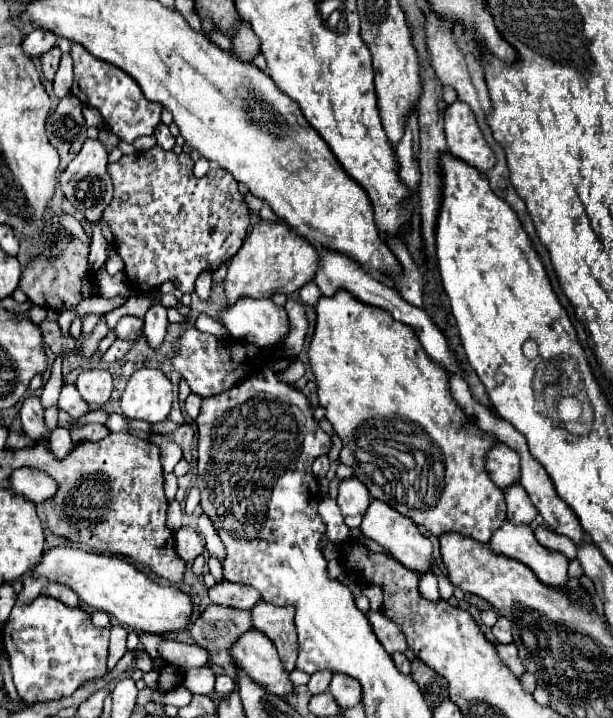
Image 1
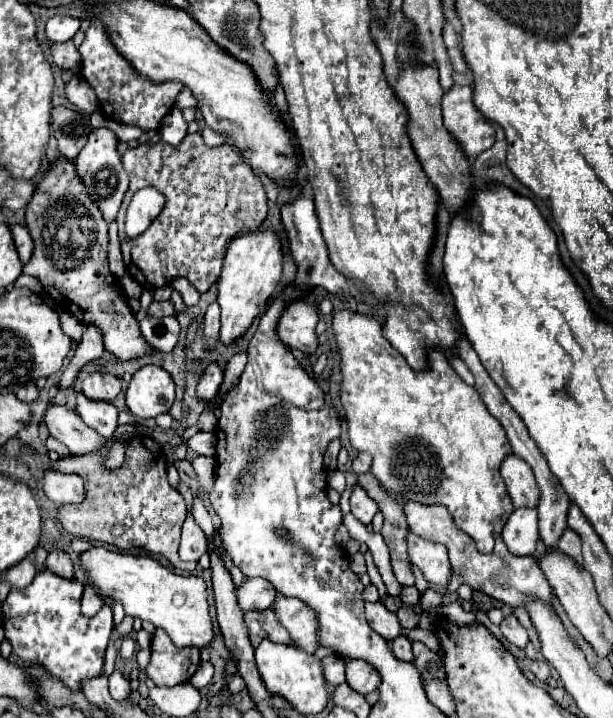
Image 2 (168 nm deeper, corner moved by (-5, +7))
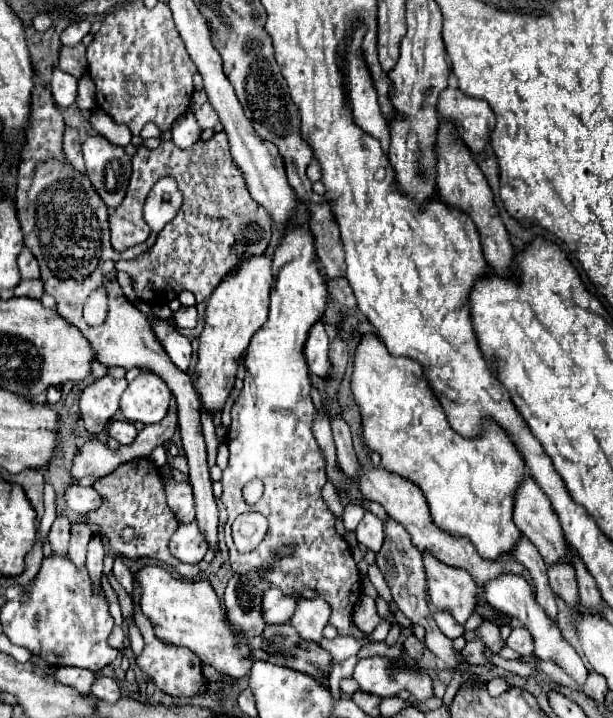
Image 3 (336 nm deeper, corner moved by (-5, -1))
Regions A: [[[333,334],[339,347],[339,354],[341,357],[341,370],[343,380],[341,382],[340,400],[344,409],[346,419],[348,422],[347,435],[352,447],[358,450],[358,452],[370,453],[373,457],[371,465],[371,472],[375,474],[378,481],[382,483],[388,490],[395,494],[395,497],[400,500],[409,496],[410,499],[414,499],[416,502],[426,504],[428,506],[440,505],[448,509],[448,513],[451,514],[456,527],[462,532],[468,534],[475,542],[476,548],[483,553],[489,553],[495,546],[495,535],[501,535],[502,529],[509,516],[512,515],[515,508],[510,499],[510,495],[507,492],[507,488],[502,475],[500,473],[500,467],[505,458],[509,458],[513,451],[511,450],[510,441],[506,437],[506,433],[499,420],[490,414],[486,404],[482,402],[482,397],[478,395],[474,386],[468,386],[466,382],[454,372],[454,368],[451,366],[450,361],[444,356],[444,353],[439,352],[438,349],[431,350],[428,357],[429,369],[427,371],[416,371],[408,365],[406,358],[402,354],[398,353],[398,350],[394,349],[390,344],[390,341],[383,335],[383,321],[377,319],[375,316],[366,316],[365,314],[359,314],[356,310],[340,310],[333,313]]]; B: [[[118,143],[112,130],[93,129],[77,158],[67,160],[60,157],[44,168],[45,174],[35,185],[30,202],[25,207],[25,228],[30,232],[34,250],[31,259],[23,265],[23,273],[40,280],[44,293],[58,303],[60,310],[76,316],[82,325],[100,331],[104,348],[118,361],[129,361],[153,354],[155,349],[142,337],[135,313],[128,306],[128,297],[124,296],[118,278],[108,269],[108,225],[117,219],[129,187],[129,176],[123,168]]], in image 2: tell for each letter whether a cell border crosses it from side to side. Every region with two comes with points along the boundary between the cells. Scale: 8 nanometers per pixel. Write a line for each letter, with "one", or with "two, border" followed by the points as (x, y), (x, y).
A: one
B: two, border (75, 159), (74, 165), (86, 193), (96, 203), (104, 220), (109, 224)

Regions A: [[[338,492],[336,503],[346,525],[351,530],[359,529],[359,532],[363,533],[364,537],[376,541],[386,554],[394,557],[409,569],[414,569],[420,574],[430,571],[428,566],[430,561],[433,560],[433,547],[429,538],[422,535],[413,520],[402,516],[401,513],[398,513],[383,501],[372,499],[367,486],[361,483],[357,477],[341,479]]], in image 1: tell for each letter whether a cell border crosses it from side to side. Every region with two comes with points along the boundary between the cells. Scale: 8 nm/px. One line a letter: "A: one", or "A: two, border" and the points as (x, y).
A: two, border (372, 499), (361, 517), (358, 528)

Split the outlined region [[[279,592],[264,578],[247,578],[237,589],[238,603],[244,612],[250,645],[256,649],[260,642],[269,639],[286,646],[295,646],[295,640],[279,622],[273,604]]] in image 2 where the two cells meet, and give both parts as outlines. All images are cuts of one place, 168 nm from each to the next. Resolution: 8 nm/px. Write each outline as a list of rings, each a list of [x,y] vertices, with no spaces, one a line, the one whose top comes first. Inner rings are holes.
[[[260,577],[247,578],[237,589],[238,603],[244,613],[273,609],[277,594],[279,592],[274,589],[274,586]]]
[[[273,609],[244,613],[245,623],[248,626],[250,645],[256,649],[260,642],[269,639],[286,646],[295,646],[295,640],[276,617]]]

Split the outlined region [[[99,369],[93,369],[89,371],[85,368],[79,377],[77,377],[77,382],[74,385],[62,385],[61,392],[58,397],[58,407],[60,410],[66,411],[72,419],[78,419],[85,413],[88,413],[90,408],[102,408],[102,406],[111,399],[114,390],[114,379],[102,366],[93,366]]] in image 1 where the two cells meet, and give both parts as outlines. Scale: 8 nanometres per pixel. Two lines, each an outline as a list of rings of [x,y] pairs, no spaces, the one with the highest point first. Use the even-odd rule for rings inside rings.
[[[93,366],[99,369],[89,371],[85,368],[79,377],[75,386],[82,400],[88,403],[90,408],[102,408],[102,406],[111,399],[114,390],[114,379],[102,366]]]
[[[71,384],[62,385],[58,397],[58,407],[60,410],[66,411],[72,419],[78,419],[78,417],[85,415],[90,410],[88,403],[82,400],[77,387]]]

